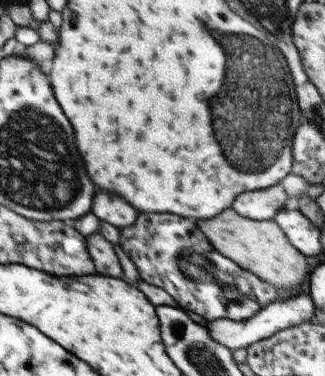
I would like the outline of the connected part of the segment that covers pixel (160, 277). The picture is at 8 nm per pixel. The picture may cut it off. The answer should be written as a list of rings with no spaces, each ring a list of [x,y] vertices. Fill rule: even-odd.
[[[137,213],[137,219],[129,227],[119,229],[119,247],[137,267],[137,273],[145,283],[161,287],[178,307],[193,311],[206,321],[225,318],[245,322],[277,295],[270,283],[219,254],[206,240],[206,235],[197,231],[193,219],[189,221],[171,213]],[[221,286],[245,287],[245,293],[238,291],[240,301],[229,303],[220,292]],[[245,299],[249,305],[244,304]]]

